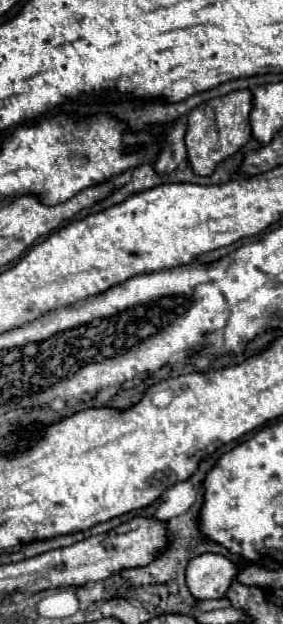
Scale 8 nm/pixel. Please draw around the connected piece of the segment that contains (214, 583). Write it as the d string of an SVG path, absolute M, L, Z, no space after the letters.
M204 553L194 557L186 569L186 583L196 599L226 597L238 569L224 555Z

